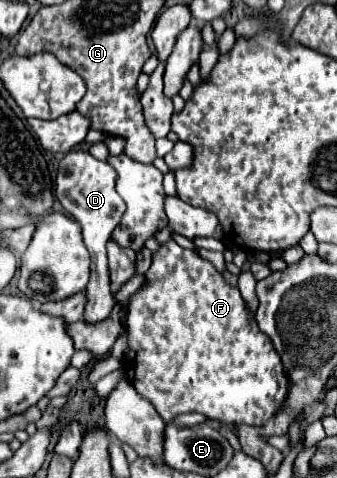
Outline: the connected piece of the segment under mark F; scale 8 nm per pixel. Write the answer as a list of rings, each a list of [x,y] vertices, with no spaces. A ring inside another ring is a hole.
[[[174,240],[154,252],[146,278],[146,286],[132,296],[126,314],[130,350],[124,358],[124,372],[136,392],[150,400],[164,422],[182,412],[200,412],[230,426],[264,426],[284,408],[290,380],[268,336],[260,332],[254,318],[246,316],[246,304],[238,288],[228,286],[208,260],[180,248]]]

